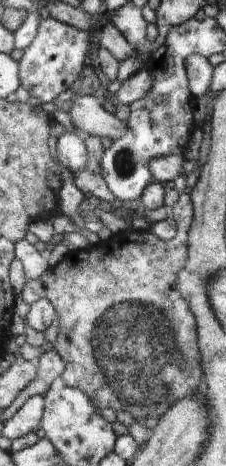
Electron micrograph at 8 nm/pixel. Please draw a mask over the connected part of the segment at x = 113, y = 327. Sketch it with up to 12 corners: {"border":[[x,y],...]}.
{"border":[[177,234],[68,251],[24,302],[59,315],[58,384],[149,429],[202,369]]}

